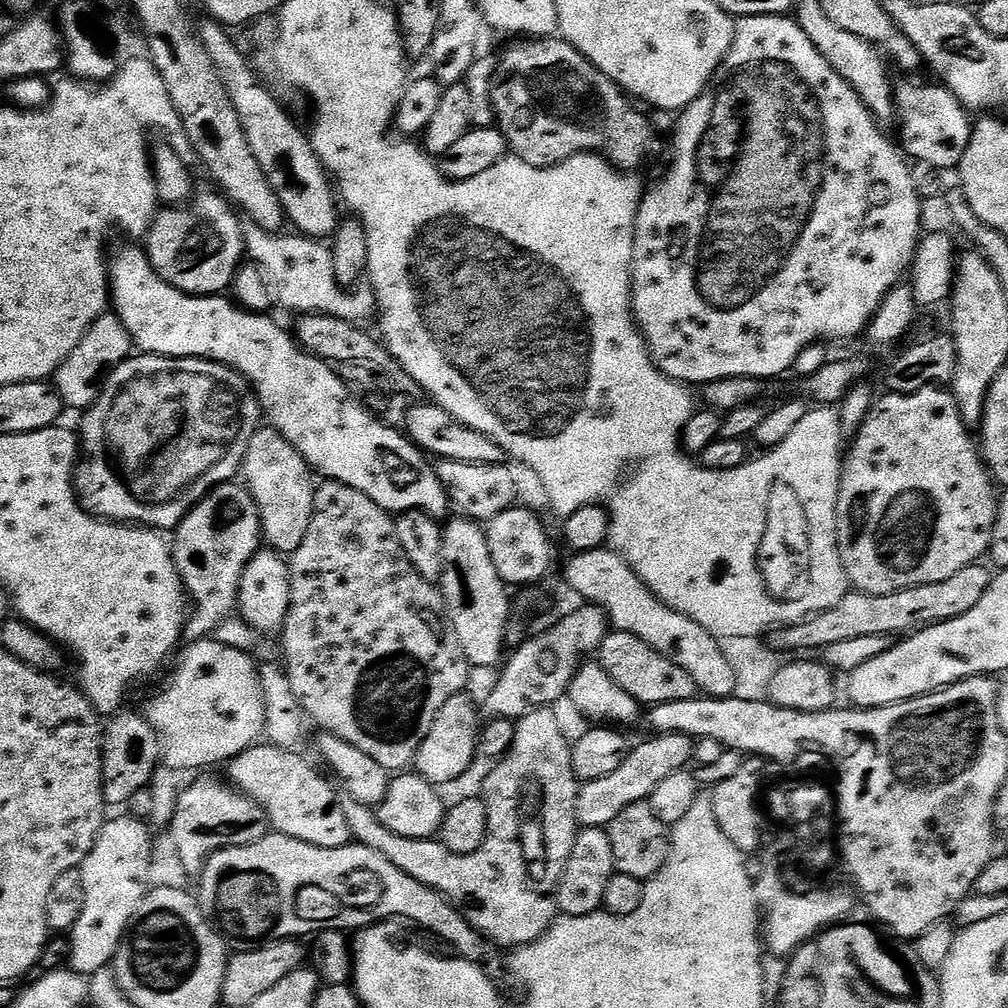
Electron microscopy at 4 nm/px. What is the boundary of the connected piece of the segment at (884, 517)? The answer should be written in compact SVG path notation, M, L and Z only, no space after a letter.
M943 387L923 388L917 392L898 392L884 394L880 401L873 403L868 409L866 418L855 436L851 437L842 460L840 470L840 489L836 503L836 545L842 558L842 566L848 575L849 585L857 592L866 594L894 594L903 588L913 588L934 582L946 582L946 578L954 578L958 570L977 563L988 550L992 540L992 526L996 521L998 492L994 481L978 451L977 441L970 433L969 427L960 417L960 411L951 391Z

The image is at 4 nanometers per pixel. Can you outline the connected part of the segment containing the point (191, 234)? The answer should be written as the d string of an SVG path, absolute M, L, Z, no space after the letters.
M197 191L181 205L157 211L146 233L146 251L152 269L167 284L190 296L219 296L227 293L246 256L240 230L241 219L233 205L219 191L211 191Z

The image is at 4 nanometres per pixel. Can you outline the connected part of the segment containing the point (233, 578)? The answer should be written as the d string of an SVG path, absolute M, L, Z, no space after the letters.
M229 482L227 484L218 485L213 492L208 492L204 497L202 497L199 502L191 508L190 511L186 514L186 518L182 518L182 522L177 528L174 529L174 536L176 536L176 541L173 539L171 541L170 547L172 549L172 557L176 563L176 569L180 575L180 583L184 585L184 591L189 597L192 596L196 599L196 609L191 609L190 612L190 628L192 628L197 633L197 637L204 638L209 634L215 633L212 632L228 615L233 615L234 609L236 608L236 599L238 598L238 586L242 582L242 570L246 570L246 566L250 562L250 558L254 558L256 552L261 551L262 548L262 533L260 531L260 515L258 514L258 506L254 502L254 498L248 492L247 487L241 486L236 482Z

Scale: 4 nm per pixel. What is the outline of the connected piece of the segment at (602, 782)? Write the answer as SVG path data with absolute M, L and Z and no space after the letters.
M665 732L649 737L649 740L642 741L637 748L635 745L629 751L618 770L606 774L606 778L586 780L579 785L576 794L576 822L580 828L607 829L608 824L614 822L622 810L626 810L626 806L645 803L654 794L654 786L658 786L658 782L689 767L694 743L691 736Z

